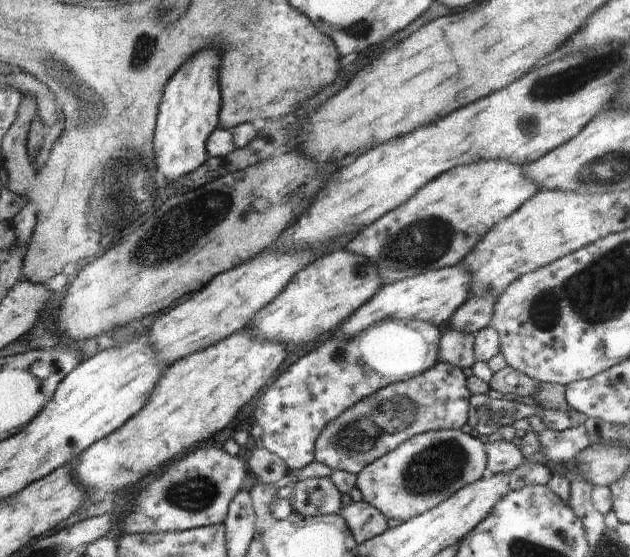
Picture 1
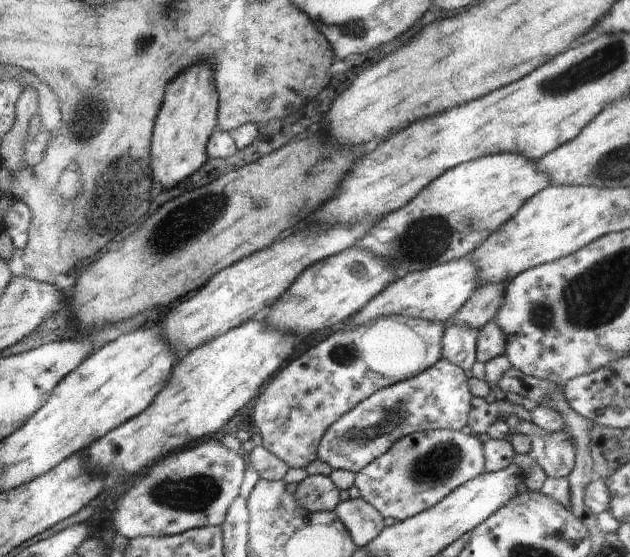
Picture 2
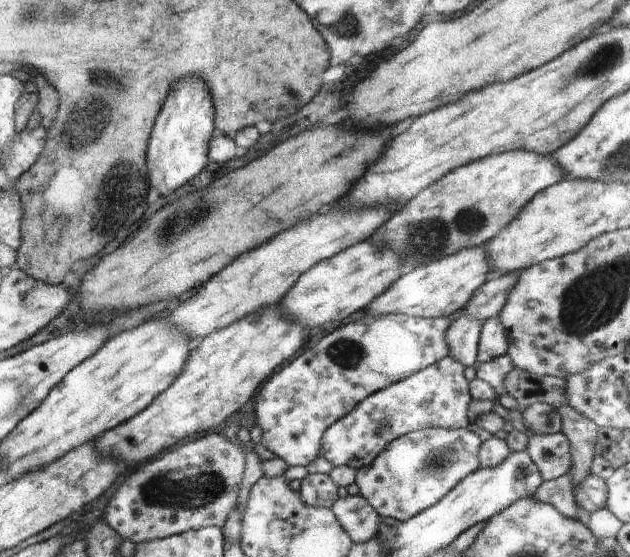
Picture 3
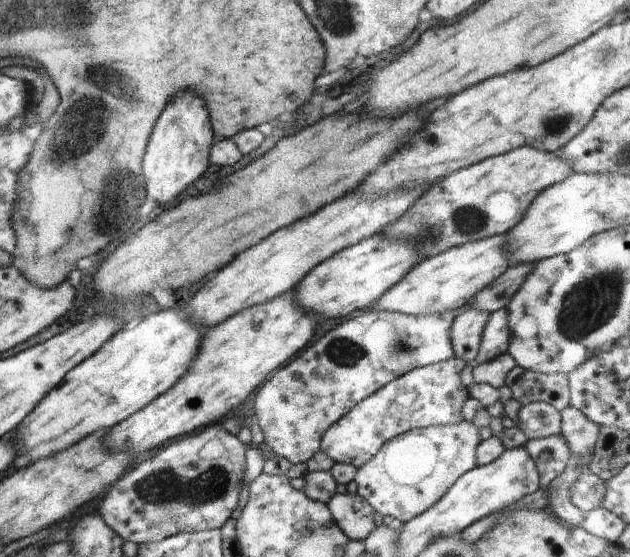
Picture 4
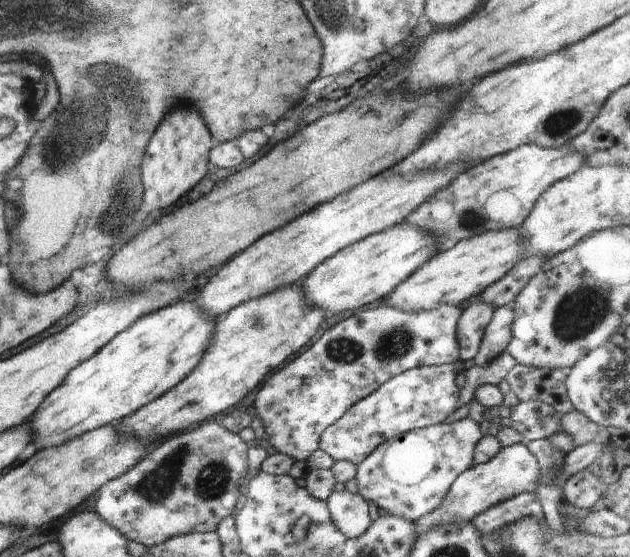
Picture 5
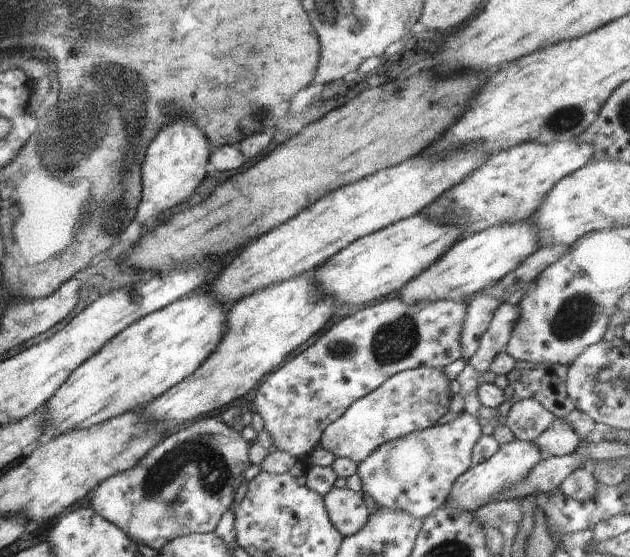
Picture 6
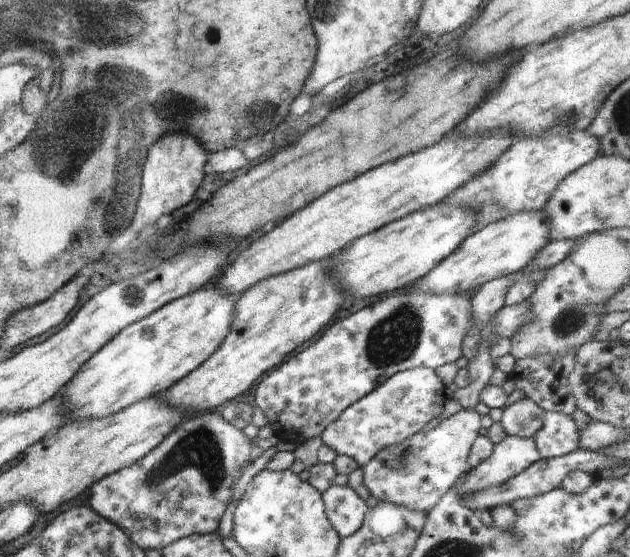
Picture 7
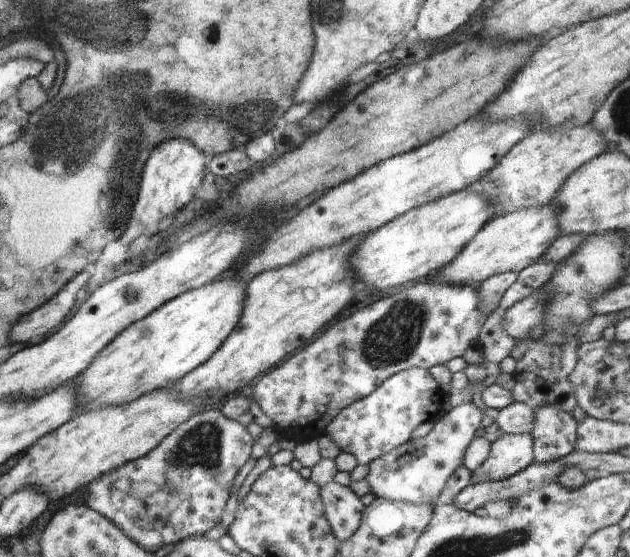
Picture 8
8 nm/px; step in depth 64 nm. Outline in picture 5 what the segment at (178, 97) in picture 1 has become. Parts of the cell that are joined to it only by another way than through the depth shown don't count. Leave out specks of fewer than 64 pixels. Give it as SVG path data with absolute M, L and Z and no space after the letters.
M172 110L158 124L142 162L142 182L144 182L144 212L154 212L170 208L176 200L188 194L206 176L209 154L216 144L204 118L198 110Z

